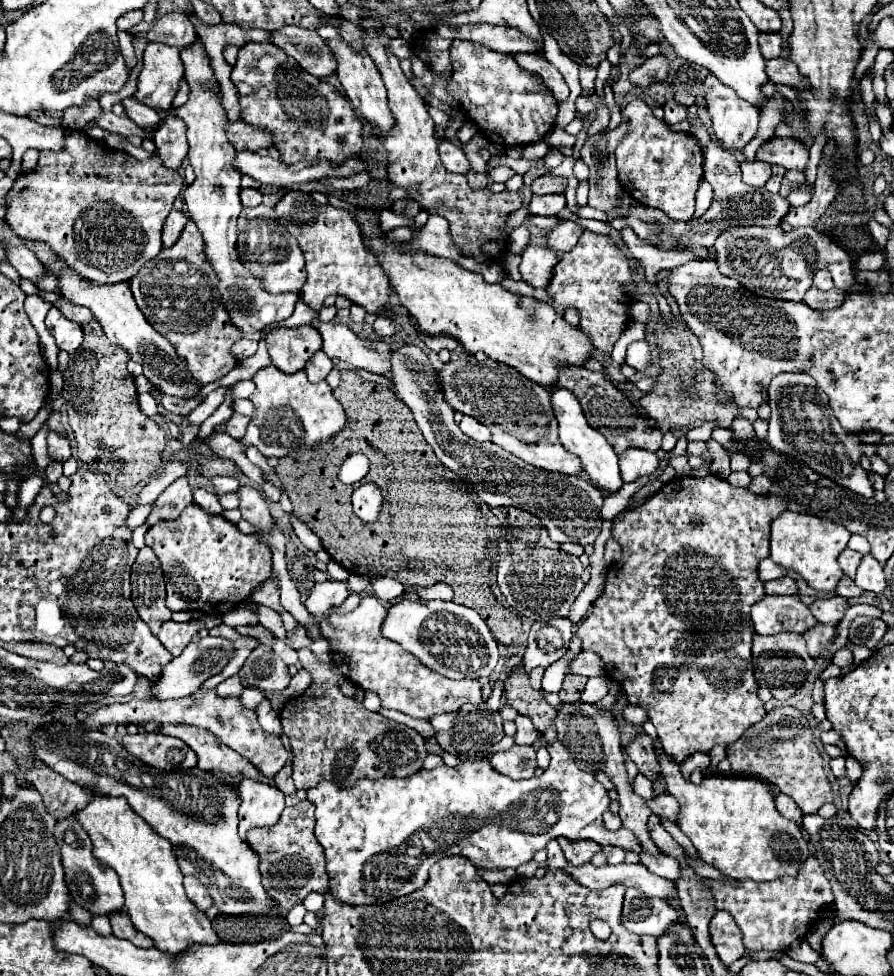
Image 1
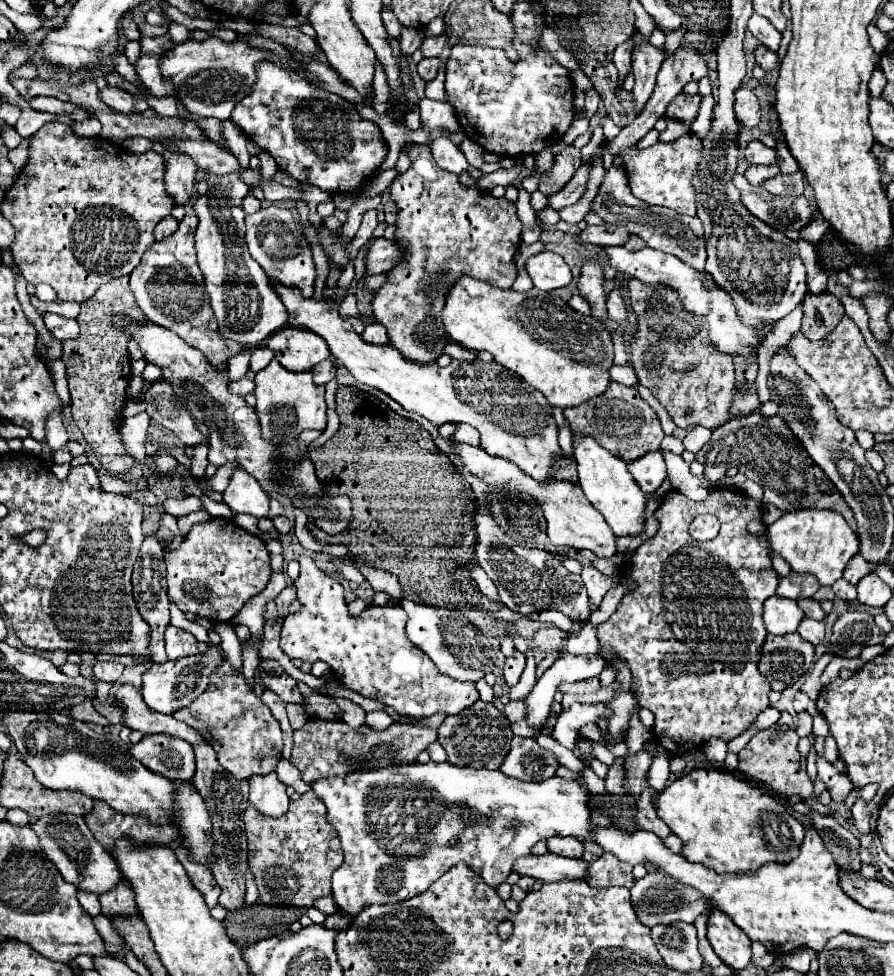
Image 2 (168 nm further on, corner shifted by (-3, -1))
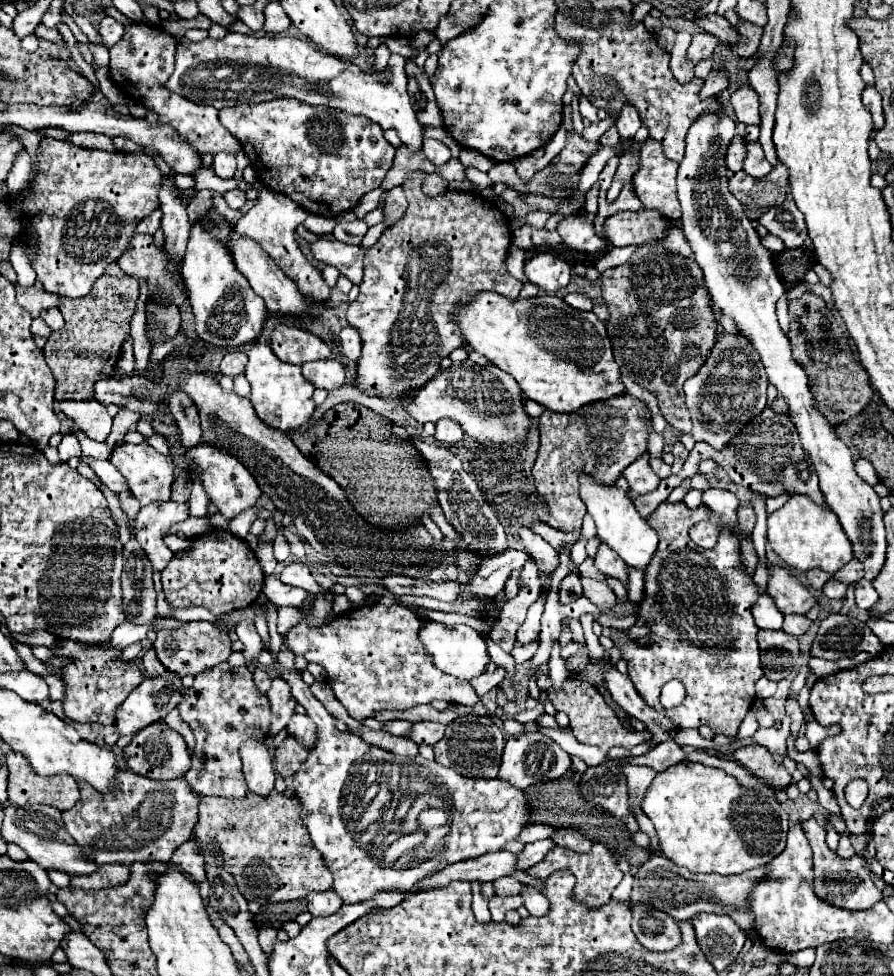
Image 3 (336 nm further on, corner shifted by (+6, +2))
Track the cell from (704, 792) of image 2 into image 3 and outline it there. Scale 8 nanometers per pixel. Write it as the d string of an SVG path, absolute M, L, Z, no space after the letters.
M680 762L660 772L642 810L656 826L662 854L690 872L742 874L768 864L786 846L788 814L776 798L744 788L724 770L700 762Z

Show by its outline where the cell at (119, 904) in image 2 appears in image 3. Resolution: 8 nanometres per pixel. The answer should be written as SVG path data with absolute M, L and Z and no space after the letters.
M108 864L100 866L98 872L90 876L74 876L72 886L80 890L100 890L100 888L116 888L126 884L130 878L130 868L120 866L120 864Z

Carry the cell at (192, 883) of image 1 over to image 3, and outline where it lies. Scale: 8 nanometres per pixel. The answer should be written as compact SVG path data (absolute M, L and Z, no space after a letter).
M188 840L186 844L182 844L180 848L174 850L172 854L172 864L180 866L186 874L190 874L196 882L204 882L206 880L206 872L204 872L204 858L200 854L200 850L196 848L196 844L192 840Z

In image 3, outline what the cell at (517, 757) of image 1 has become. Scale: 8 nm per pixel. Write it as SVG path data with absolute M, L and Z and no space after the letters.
M526 732L522 736L510 736L504 746L504 756L500 764L498 778L508 780L516 788L528 788L544 780L556 780L570 768L568 754L548 736L540 732Z

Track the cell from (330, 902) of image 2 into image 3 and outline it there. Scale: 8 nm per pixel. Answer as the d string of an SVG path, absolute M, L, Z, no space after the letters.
M331 889L324 892L311 892L307 895L306 901L308 912L312 916L328 916L328 914L334 914L342 906L340 896Z

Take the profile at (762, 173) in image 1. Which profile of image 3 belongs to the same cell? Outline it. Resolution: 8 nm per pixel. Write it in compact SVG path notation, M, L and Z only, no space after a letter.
M758 142L748 144L748 154L746 154L746 162L744 162L744 172L750 174L750 176L756 176L756 178L762 178L762 176L766 176L770 170L772 170L772 166L770 166L770 162L768 162L766 156L764 156L762 146L760 146Z

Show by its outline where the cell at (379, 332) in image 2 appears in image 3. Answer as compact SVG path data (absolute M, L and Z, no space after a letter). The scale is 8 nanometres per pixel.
M346 326L340 332L340 342L342 342L342 352L344 356L348 356L350 360L358 360L362 354L362 338L360 332L352 326Z

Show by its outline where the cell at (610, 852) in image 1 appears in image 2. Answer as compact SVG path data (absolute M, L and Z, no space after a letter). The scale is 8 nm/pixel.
M605 851L597 861L589 863L585 883L589 883L595 889L605 889L605 887L613 887L613 885L631 887L635 883L631 869L633 867L629 863L623 863L613 853Z

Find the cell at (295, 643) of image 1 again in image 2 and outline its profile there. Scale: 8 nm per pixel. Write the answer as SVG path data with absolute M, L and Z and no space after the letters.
M301 555L297 561L301 563L301 575L293 585L301 609L285 617L281 631L281 649L291 659L297 657L307 663L325 661L349 689L413 719L431 717L439 711L457 715L479 699L475 683L461 683L441 675L435 663L407 639L407 613L401 605L369 605L359 617L351 617L341 583L323 573L311 557Z

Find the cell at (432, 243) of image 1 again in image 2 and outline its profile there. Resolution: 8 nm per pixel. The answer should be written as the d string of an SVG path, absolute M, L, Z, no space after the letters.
M375 239L371 247L367 249L365 257L365 273L375 275L375 273L387 273L401 257L401 249L387 239Z

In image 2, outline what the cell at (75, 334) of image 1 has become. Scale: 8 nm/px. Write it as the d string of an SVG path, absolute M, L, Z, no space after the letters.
M45 313L43 321L45 321L45 327L51 333L51 337L55 337L59 341L75 339L79 335L79 325L75 319L67 319L67 317L61 317L55 313Z

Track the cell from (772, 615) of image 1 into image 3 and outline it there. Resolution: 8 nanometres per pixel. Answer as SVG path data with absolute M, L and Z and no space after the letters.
M760 594L756 604L752 606L752 616L756 620L758 628L770 628L770 630L782 630L784 614L776 608L776 602L770 598L770 594Z

